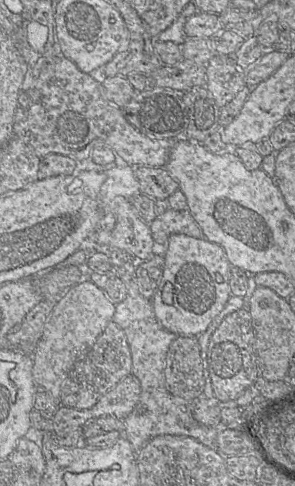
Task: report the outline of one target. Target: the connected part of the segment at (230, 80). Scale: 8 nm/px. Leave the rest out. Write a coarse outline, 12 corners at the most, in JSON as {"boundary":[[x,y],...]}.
{"boundary":[[234,56],[209,60],[206,87],[219,108],[246,84]]}

